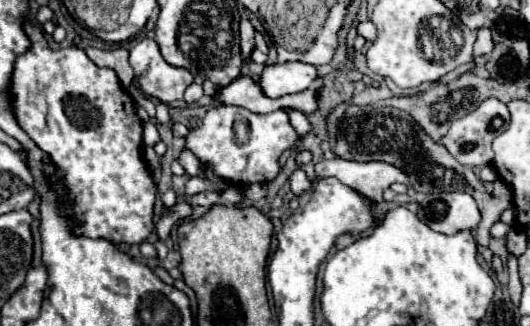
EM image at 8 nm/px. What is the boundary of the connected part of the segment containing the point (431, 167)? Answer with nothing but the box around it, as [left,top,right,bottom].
[335,107,513,245]

